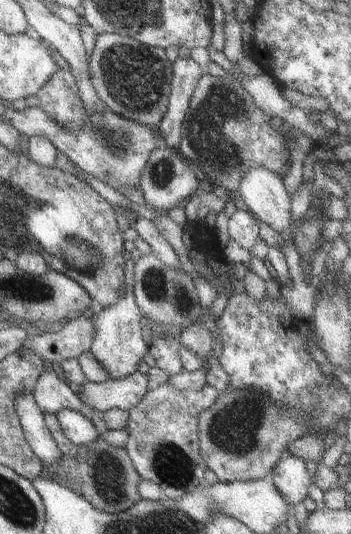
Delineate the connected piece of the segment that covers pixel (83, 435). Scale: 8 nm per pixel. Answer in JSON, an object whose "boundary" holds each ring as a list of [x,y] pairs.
{"boundary":[[[59,409],[54,415],[63,435],[77,446],[88,444],[100,436],[99,431],[91,425],[91,419],[85,419],[79,411]]]}

